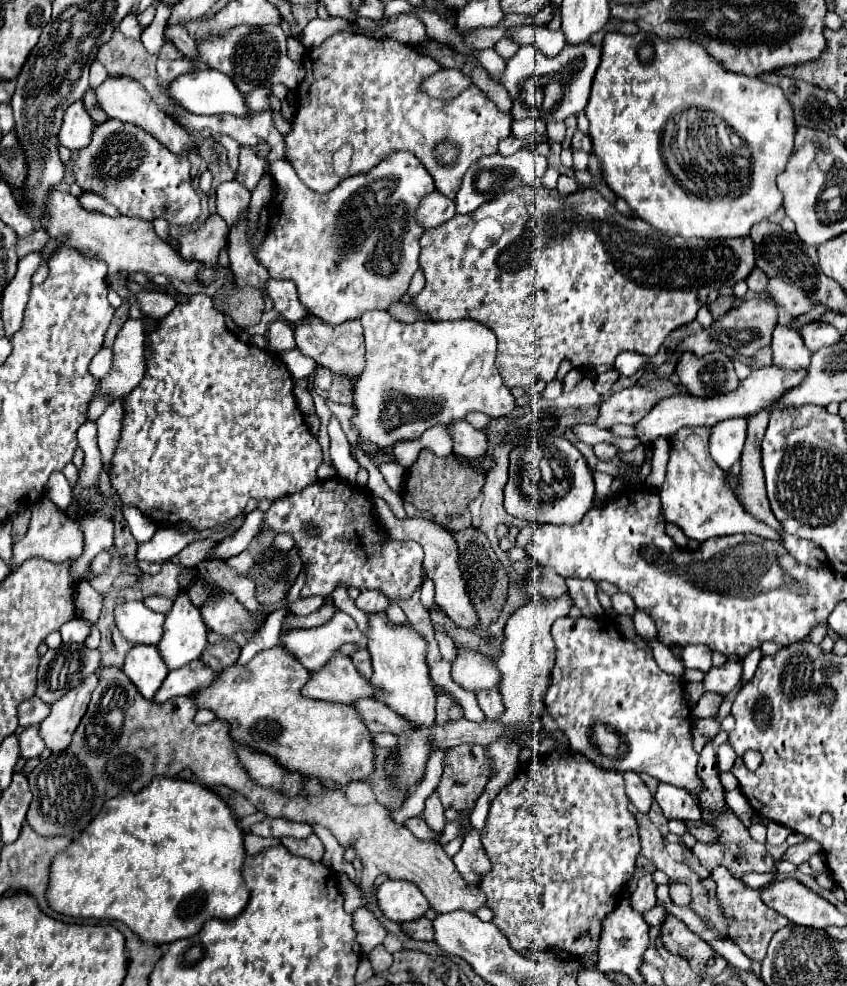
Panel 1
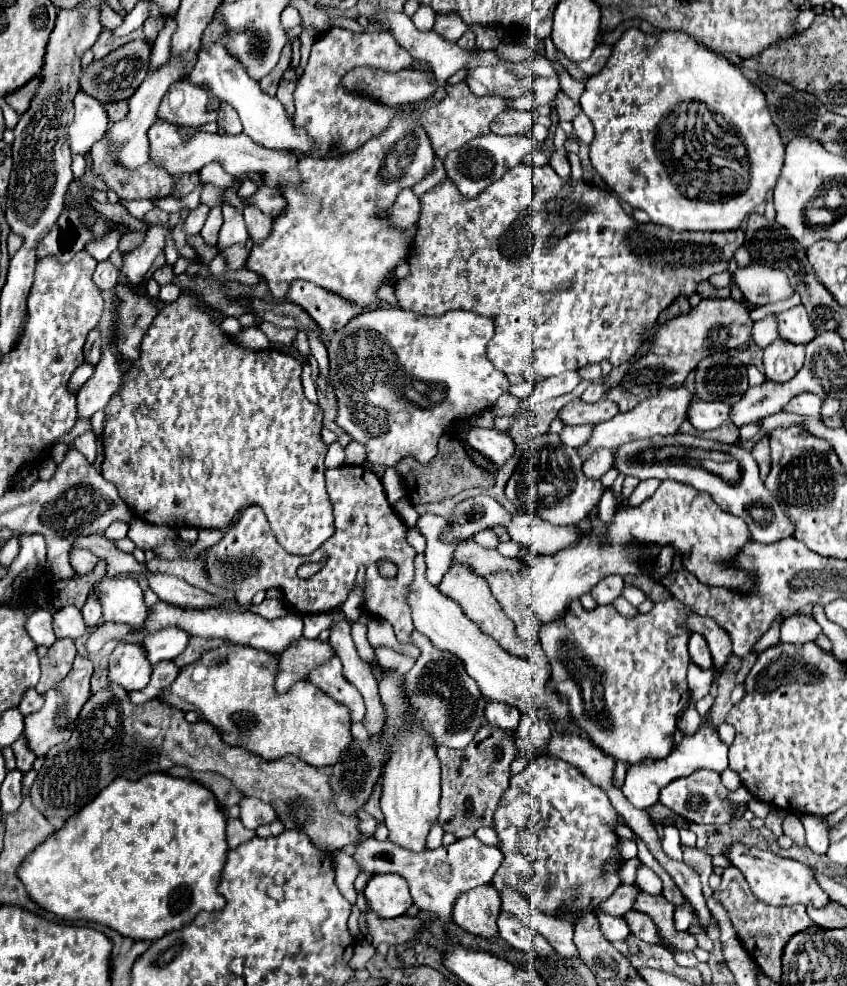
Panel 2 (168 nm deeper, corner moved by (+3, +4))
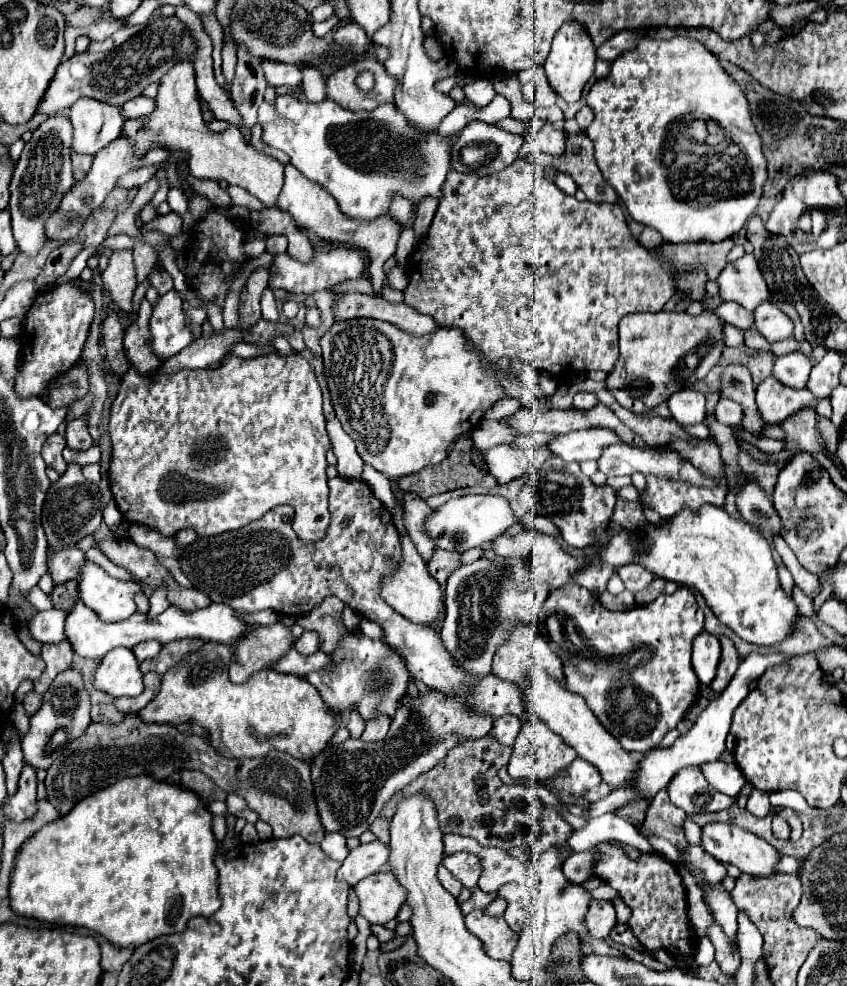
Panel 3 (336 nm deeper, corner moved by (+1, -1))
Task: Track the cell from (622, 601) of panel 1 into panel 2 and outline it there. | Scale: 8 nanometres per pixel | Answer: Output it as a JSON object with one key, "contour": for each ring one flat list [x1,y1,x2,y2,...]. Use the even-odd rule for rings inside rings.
{"contour":[[606,576,602,582,598,582,590,590,590,594,594,596,594,600,600,606,604,606,604,604,612,604,612,600,622,594,622,586,624,586,624,578,620,578,620,576]]}

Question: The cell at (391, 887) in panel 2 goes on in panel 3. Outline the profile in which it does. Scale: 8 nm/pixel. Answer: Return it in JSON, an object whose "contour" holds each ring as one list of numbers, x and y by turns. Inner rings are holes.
{"contour":[[392,873,370,875,354,891,360,899,360,915,374,925,386,925,396,919,400,907,406,903,406,889,402,889]]}

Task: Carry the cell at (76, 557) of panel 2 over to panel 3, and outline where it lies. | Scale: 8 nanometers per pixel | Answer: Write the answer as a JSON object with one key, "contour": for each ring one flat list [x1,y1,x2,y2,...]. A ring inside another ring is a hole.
{"contour":[[68,547,60,553,48,551,48,573,54,583,66,583,80,577,80,569,86,563,86,553,78,547]]}

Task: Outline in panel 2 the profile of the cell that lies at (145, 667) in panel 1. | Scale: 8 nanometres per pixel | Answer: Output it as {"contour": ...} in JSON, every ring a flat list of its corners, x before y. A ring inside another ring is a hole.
{"contour":[[120,642,108,660,108,680,122,686,124,690,142,690,152,674,144,648,140,644]]}

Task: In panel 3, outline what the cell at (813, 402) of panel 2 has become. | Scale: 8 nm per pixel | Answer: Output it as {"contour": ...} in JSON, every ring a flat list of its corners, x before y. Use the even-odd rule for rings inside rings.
{"contour":[[774,377,764,379,756,389,756,405,766,425,778,425,792,413,812,405,814,395,808,389,782,387]]}

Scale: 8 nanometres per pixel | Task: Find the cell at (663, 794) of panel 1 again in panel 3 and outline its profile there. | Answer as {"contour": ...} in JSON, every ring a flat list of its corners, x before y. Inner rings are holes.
{"contour":[[686,767,686,771,678,771,668,787,668,797,670,803,684,809,688,817,700,813,718,813,734,803,734,797,728,797,708,785,702,771,696,767]]}

